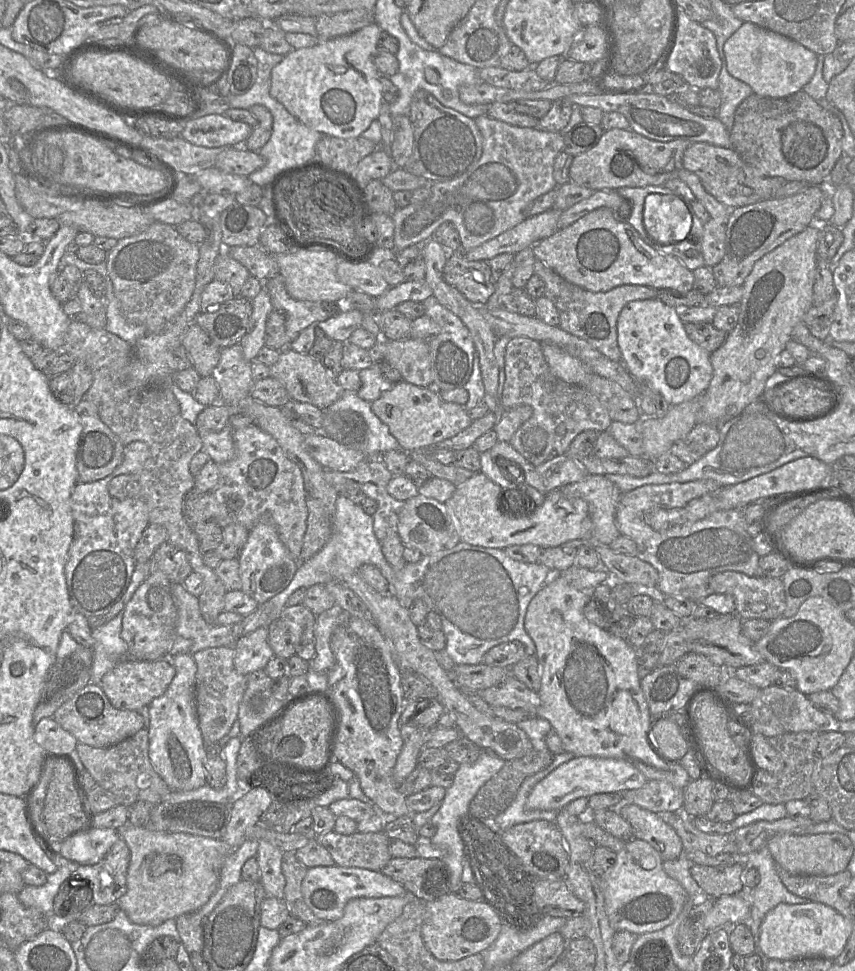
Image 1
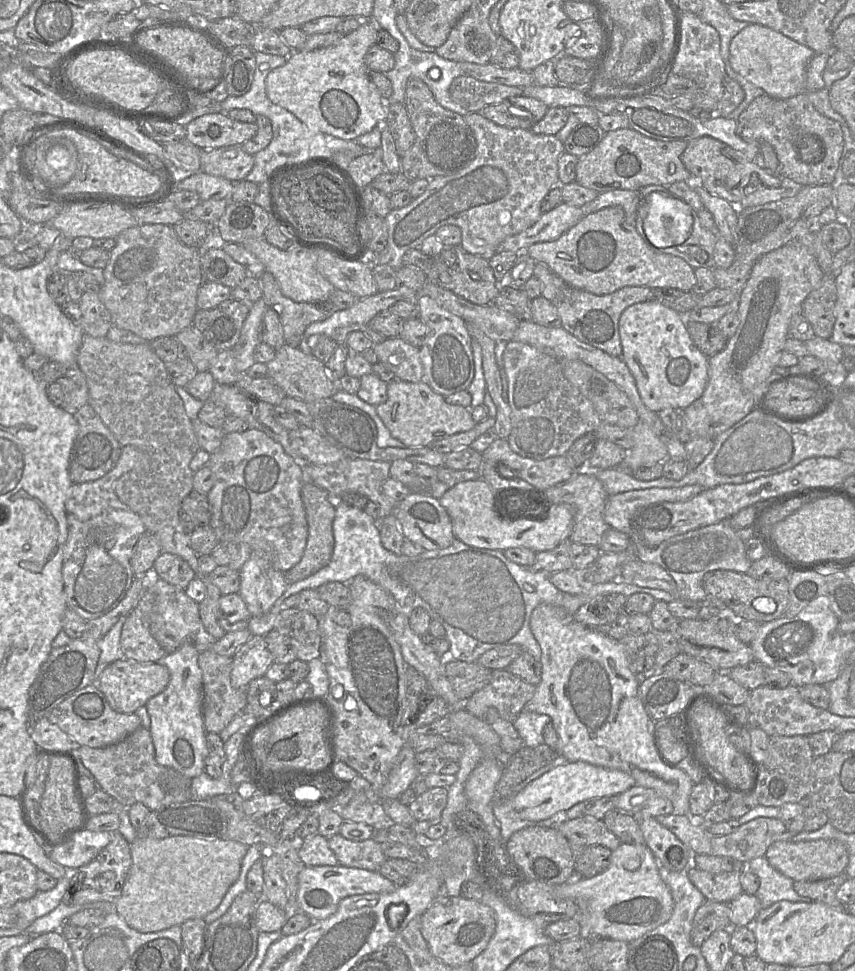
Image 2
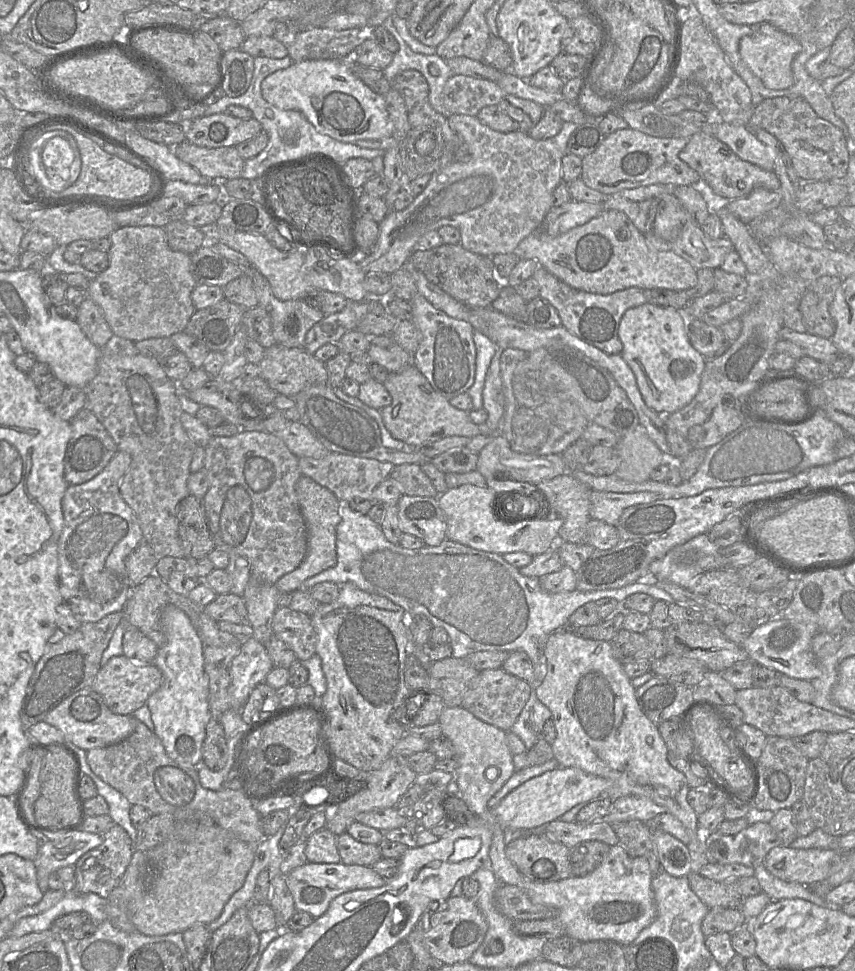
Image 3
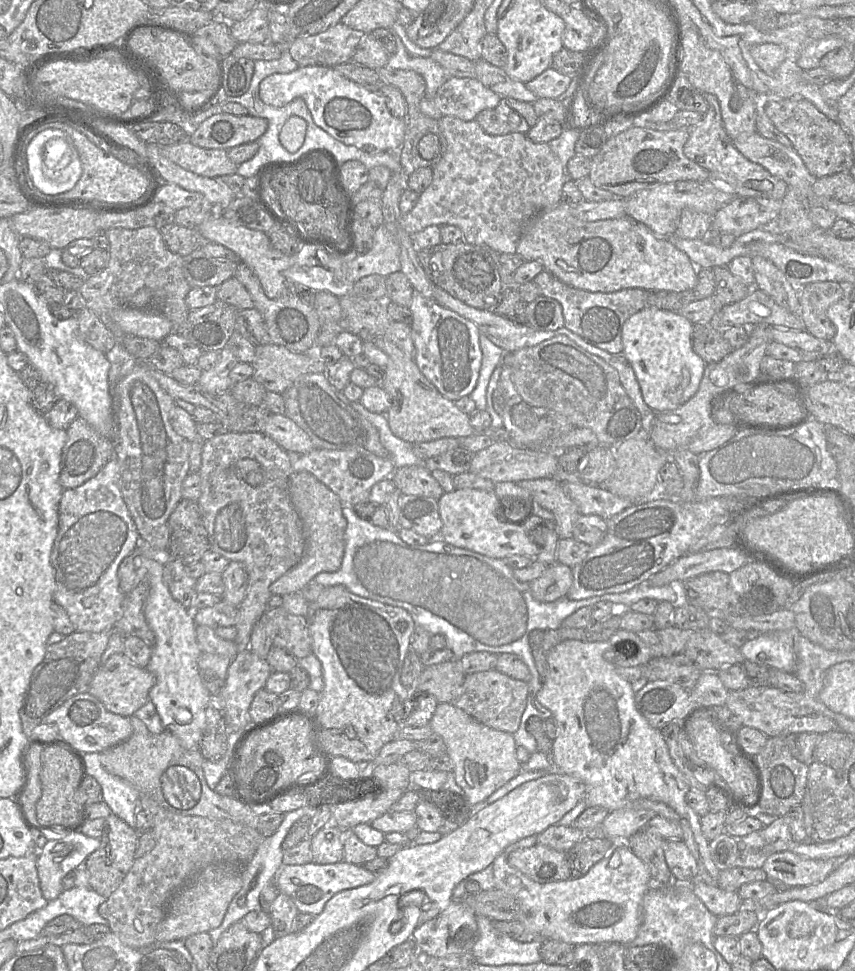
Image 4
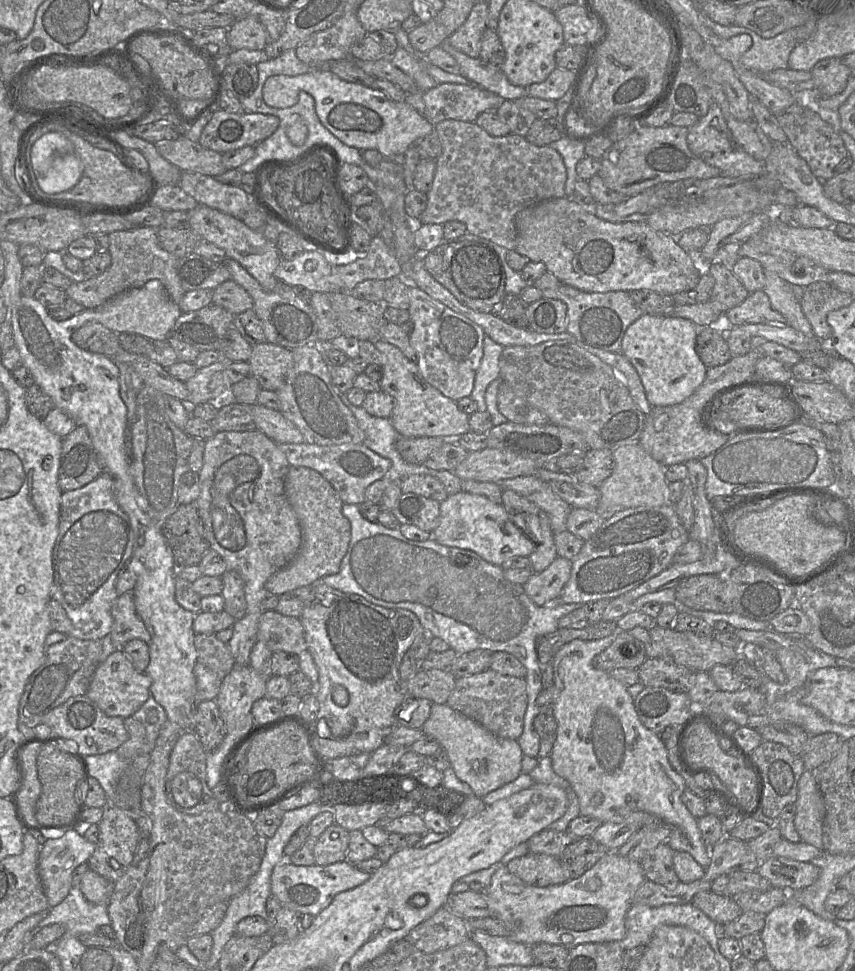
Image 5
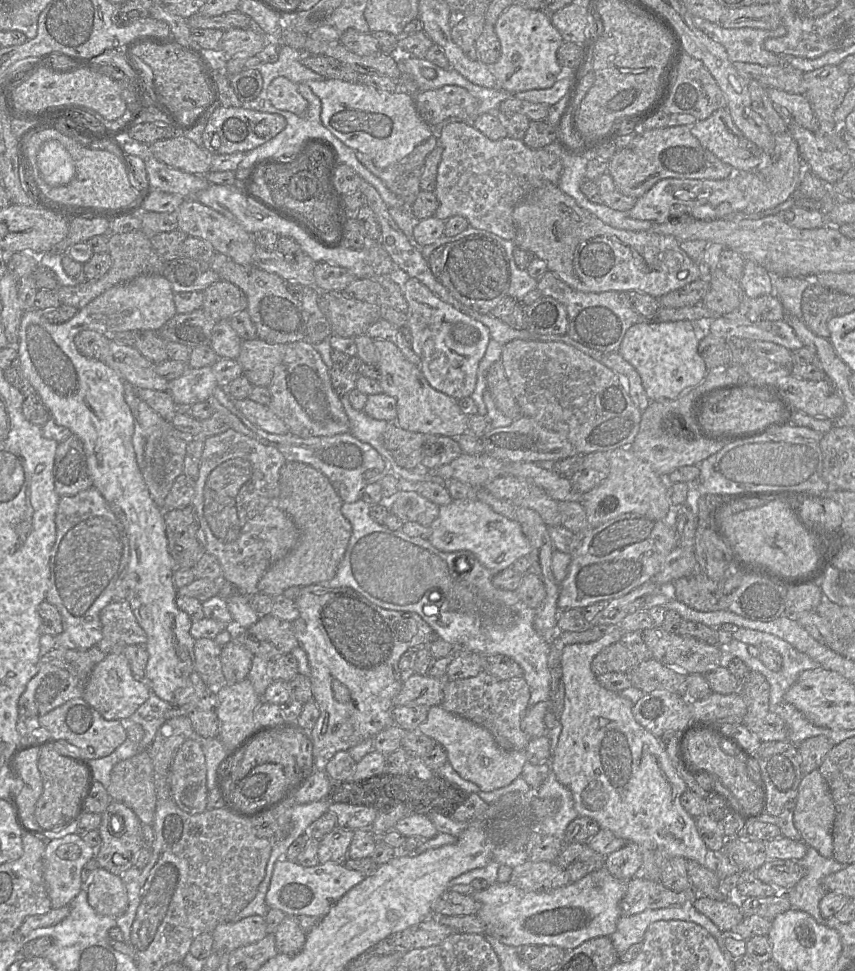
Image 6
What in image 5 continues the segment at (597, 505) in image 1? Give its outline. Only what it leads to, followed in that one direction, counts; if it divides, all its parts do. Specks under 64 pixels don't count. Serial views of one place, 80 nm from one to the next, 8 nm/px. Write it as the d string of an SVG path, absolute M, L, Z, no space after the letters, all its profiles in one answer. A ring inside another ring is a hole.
M536 475L506 479L499 484L502 489L513 490L541 508L549 516L554 534L567 530L566 521L572 507Z

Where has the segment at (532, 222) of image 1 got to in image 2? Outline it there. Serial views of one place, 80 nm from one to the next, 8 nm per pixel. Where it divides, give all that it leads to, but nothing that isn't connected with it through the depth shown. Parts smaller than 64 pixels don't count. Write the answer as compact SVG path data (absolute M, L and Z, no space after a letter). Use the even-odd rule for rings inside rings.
M560 203L526 230L507 237L497 248L497 252L511 251L525 253L525 250L537 242L558 239L565 231L574 226L583 217L581 207Z

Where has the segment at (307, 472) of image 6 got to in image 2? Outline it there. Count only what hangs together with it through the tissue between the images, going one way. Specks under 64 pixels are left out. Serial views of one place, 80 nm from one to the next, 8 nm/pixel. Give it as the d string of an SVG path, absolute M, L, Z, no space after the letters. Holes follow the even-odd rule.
M306 480L301 488L301 498L306 511L308 537L301 560L285 572L285 579L289 585L303 580L328 565L334 550L333 520L335 517L335 501L329 493Z

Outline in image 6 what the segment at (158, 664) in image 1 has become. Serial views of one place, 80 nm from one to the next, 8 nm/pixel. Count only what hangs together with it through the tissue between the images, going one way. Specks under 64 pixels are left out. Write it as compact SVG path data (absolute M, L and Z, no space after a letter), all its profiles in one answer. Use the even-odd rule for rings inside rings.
M111 653L95 664L83 698L106 720L127 720L148 699L150 690L149 684L144 679L134 676L123 653Z

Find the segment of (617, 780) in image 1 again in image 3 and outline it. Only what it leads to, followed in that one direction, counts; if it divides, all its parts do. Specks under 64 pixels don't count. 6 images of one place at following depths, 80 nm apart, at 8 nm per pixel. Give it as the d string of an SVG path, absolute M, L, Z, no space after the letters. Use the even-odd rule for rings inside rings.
M558 767L523 783L491 810L504 830L532 829L558 820L579 803L589 803L601 796L606 796L610 787L611 780L607 778L589 774L574 767Z

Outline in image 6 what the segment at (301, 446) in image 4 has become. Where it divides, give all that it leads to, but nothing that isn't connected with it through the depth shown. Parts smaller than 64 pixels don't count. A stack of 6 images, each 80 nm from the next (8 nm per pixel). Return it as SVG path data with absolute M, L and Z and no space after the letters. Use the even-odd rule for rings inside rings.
M244 399L234 400L234 406L251 423L268 433L279 435L289 433L287 425L266 405L259 404L250 399Z

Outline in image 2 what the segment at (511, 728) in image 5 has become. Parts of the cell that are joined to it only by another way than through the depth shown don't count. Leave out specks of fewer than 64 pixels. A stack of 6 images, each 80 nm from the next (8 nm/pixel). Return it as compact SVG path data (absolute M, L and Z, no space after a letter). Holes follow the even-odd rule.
M507 669L493 670L490 682L465 702L465 710L484 719L487 710L494 707L501 718L513 723L534 693L534 685Z

